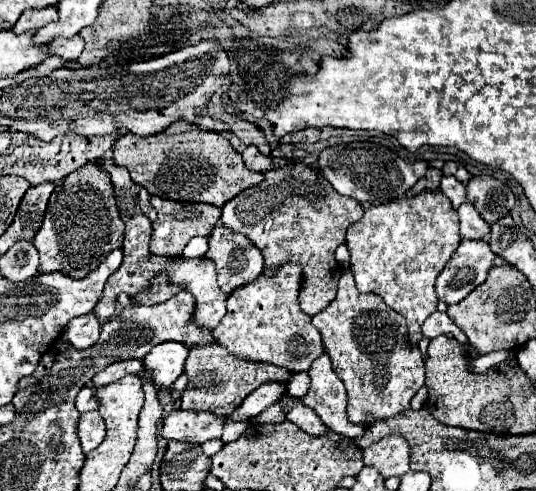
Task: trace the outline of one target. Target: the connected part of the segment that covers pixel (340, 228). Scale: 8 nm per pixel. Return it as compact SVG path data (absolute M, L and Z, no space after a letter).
M288 164L276 170L270 170L264 174L264 180L248 188L246 192L240 192L238 198L232 198L228 204L222 208L222 218L220 222L230 228L236 234L246 236L264 256L264 268L278 268L282 264L294 262L302 266L302 286L300 286L300 306L308 316L318 314L324 310L336 296L336 286L338 278L342 274L340 264L334 260L334 250L344 244L346 238L346 228L362 218L364 210L354 198L346 198L338 194L328 180L322 180L322 176L314 174L308 166L304 164Z

